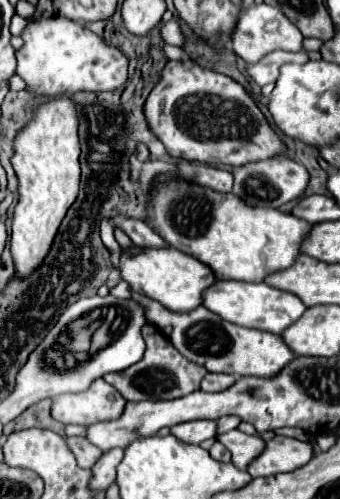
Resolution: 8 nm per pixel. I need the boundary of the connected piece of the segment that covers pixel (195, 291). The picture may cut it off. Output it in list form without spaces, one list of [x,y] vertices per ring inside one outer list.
[[[158,248],[158,250],[124,250],[118,264],[122,278],[130,284],[132,290],[144,294],[172,312],[188,312],[202,304],[202,294],[208,286],[216,282],[216,274],[200,260],[176,250],[176,248]]]

